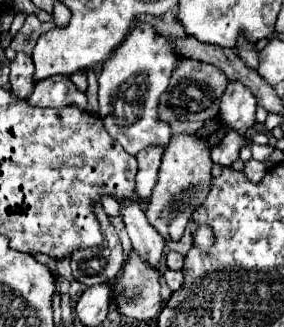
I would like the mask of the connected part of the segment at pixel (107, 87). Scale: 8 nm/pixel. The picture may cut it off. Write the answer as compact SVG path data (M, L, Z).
M137 22L129 32L125 42L103 64L99 74L99 116L105 130L125 148L127 154L135 156L139 150L161 144L167 146L171 138L171 128L157 120L159 96L167 90L169 78L177 64L185 56L177 50L175 42L161 36L151 24Z

